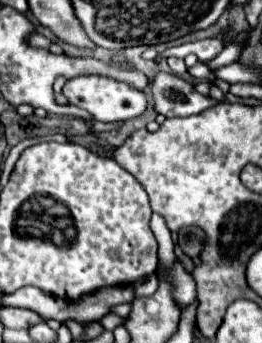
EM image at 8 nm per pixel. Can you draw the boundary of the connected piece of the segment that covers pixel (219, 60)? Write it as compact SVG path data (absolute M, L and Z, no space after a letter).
M229 44L229 46L225 46L225 48L223 48L223 52L221 52L219 56L215 56L213 60L209 60L209 62L207 62L207 66L211 68L211 72L215 72L217 68L225 66L227 62L231 64L231 62L235 62L237 58L239 58L239 46L237 46L237 44Z

